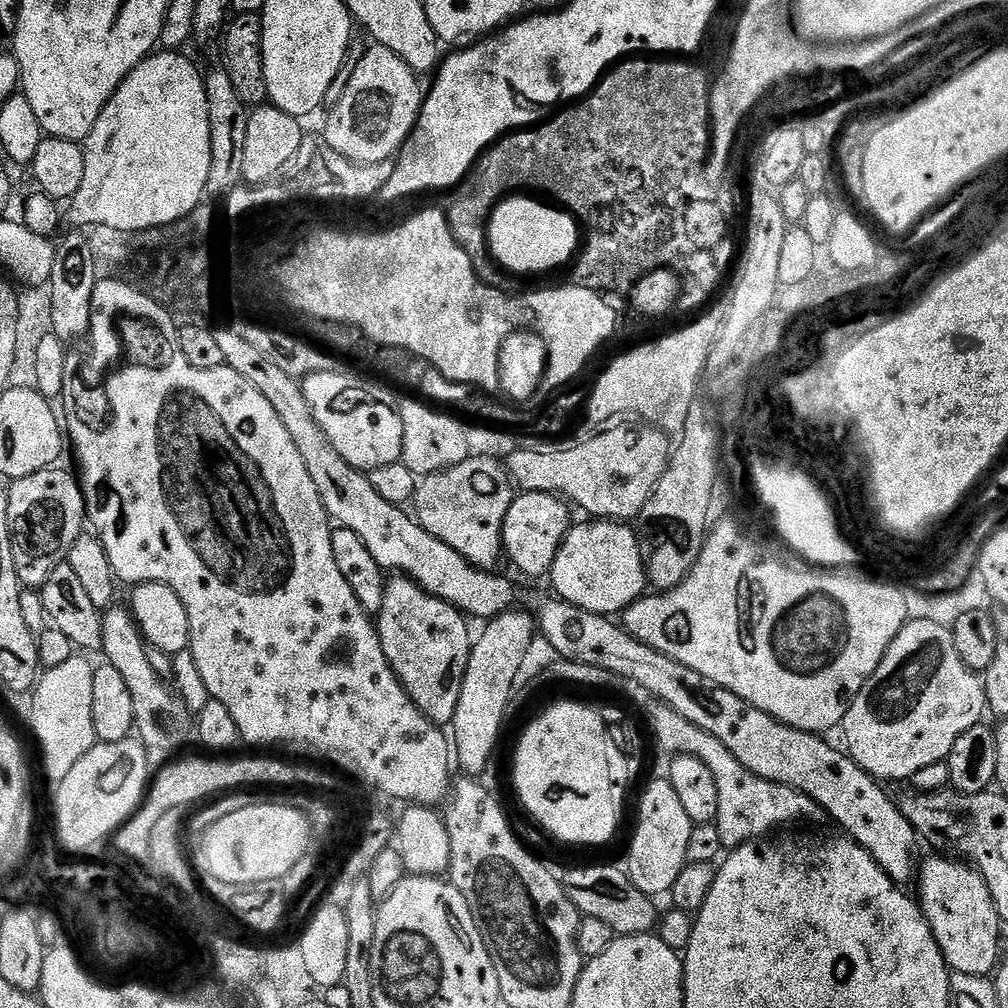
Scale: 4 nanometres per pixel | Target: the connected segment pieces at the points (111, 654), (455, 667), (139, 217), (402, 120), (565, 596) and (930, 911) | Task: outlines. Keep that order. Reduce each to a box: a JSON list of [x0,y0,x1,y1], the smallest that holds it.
[[100,606,197,758],[375,574,473,726],[66,50,210,231],[324,46,424,164],[550,518,649,618],[918,854,1002,977]]

